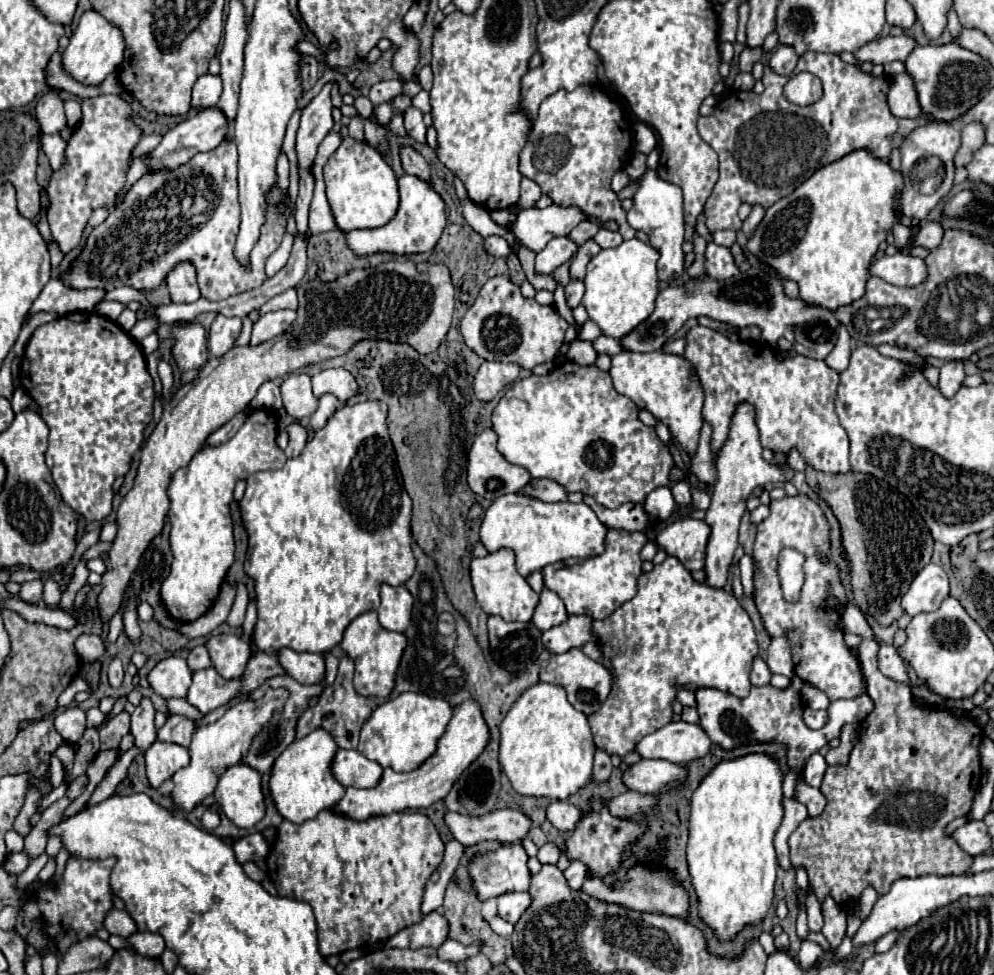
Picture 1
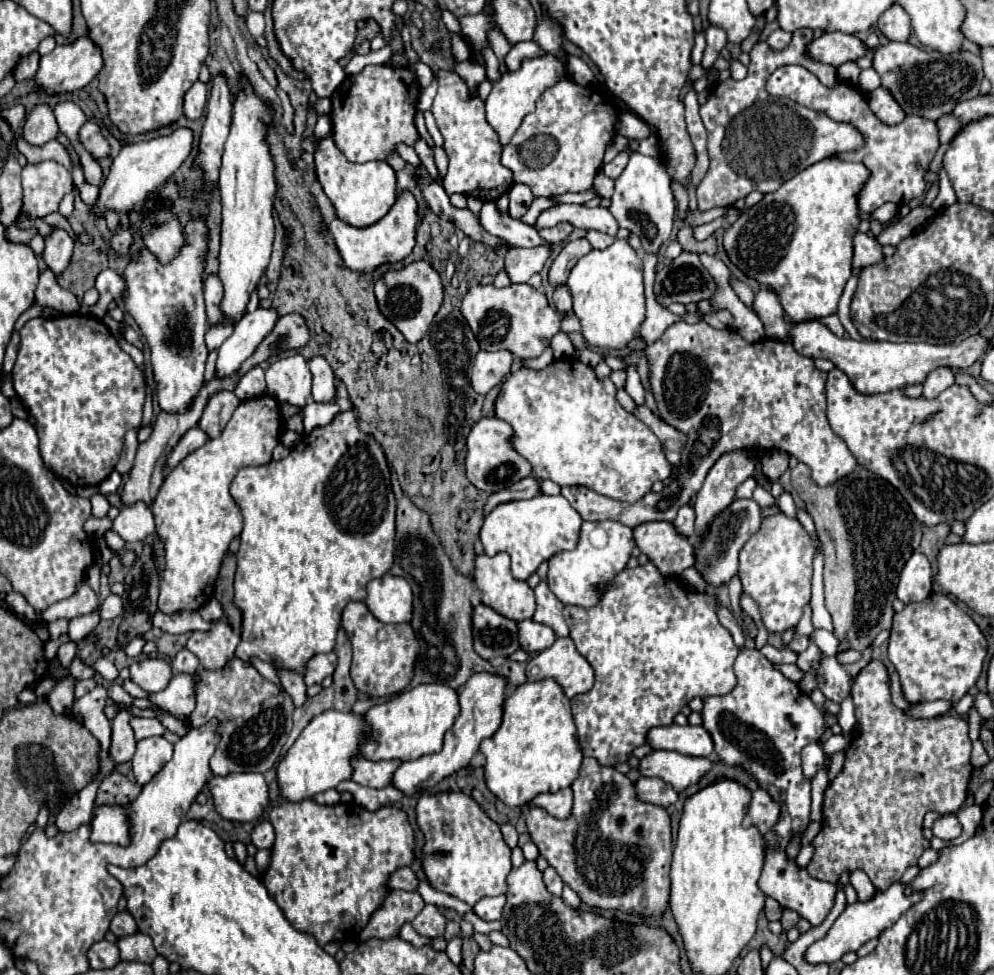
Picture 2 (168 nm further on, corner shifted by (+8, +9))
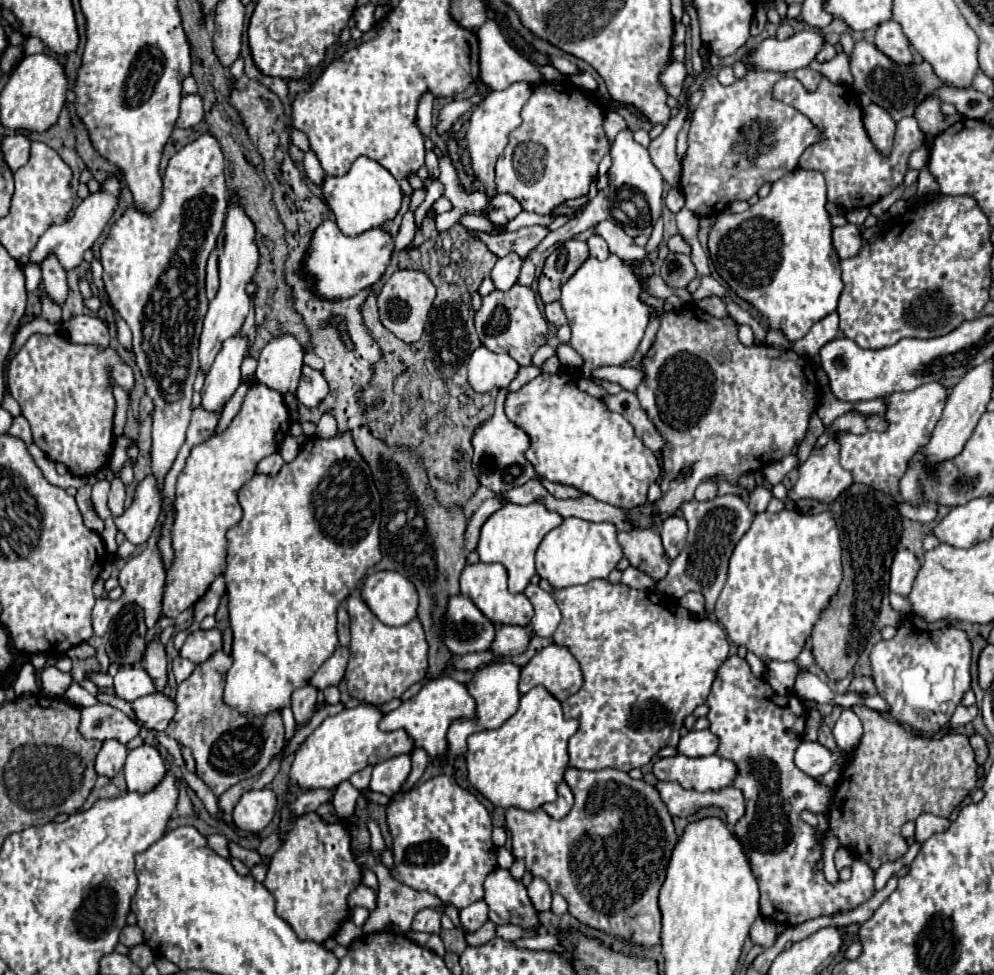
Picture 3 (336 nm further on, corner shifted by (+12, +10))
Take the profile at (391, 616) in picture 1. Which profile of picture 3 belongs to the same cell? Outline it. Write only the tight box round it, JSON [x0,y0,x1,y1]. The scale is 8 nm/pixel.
[362,572,418,626]

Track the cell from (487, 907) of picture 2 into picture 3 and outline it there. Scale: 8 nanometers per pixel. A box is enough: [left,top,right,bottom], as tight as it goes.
[460,900,488,932]

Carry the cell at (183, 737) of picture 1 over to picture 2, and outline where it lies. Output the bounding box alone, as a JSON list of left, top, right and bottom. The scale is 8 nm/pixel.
[130,717,166,741]

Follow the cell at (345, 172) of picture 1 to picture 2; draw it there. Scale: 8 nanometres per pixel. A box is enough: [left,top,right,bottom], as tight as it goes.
[316,137,396,227]

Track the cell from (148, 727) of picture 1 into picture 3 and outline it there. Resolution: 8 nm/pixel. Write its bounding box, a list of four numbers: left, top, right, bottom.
[96,740,128,778]

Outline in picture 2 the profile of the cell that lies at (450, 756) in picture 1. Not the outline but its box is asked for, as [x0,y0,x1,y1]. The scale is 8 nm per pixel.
[392,673,508,795]

